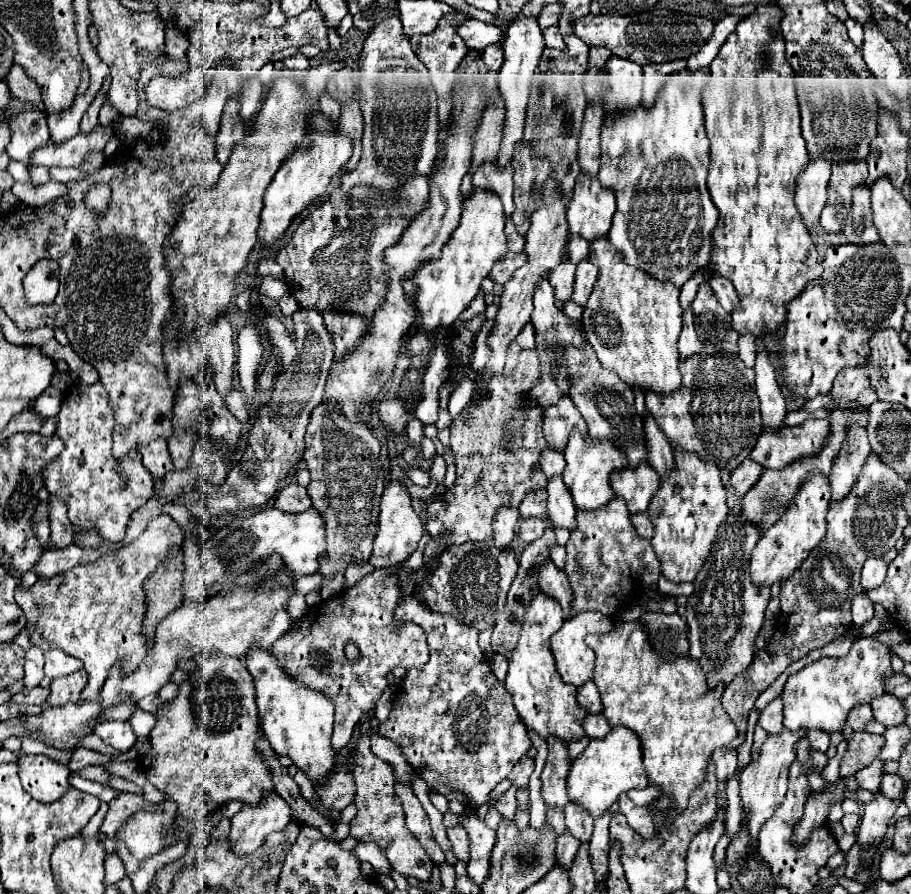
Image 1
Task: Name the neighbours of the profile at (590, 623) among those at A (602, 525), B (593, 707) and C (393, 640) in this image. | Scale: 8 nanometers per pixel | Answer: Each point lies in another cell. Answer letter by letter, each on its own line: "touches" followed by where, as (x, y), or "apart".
A: touches (593, 611)
B: touches (585, 682)
C: apart

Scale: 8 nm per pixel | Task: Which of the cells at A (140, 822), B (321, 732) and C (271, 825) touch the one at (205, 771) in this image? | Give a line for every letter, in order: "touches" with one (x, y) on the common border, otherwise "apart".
A: touches (175, 805)
B: touches (254, 695)
C: touches (260, 798)

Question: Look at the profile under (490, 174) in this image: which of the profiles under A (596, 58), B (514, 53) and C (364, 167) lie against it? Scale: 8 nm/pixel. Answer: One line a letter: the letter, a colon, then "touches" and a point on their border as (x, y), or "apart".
A: apart
B: touches (500, 166)
C: apart

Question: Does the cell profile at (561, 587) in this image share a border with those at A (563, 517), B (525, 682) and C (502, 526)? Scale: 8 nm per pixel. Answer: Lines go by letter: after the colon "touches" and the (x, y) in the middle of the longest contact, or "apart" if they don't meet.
A: apart
B: touches (555, 599)
C: apart

